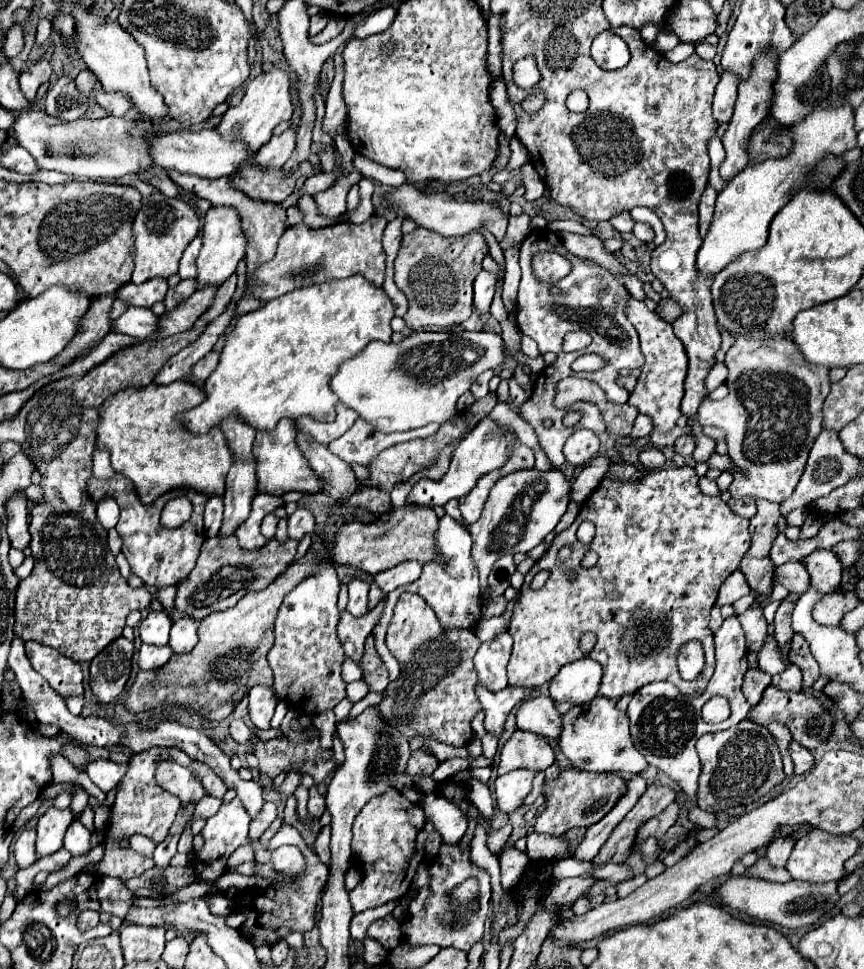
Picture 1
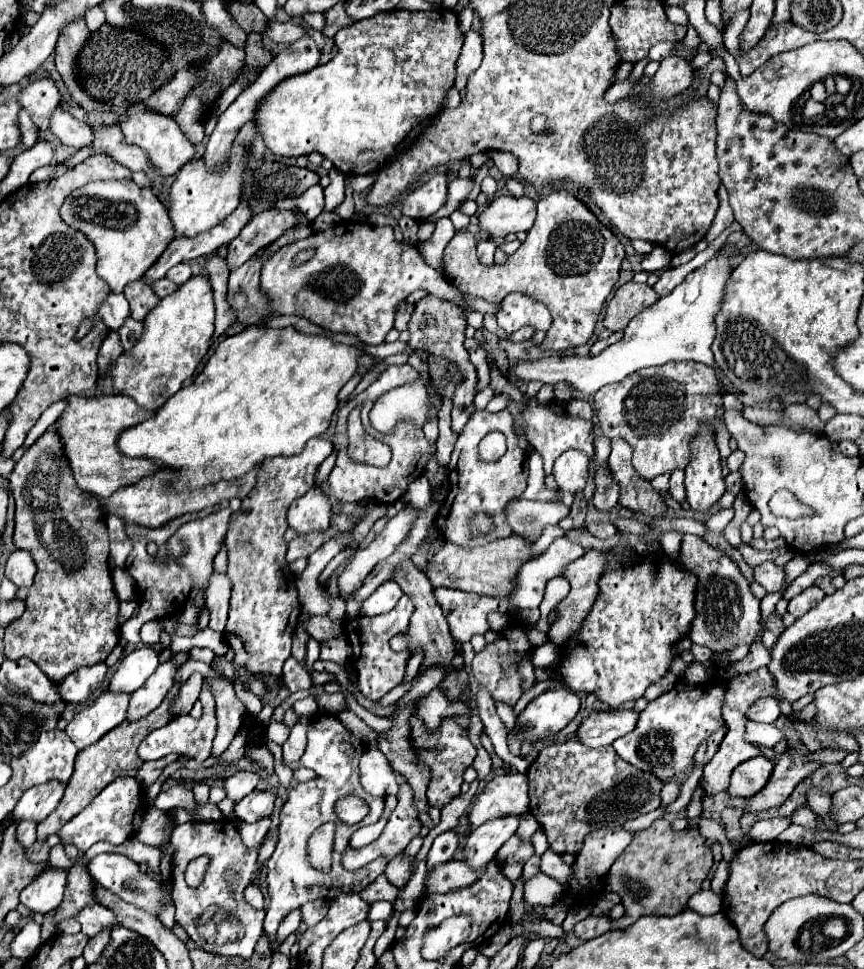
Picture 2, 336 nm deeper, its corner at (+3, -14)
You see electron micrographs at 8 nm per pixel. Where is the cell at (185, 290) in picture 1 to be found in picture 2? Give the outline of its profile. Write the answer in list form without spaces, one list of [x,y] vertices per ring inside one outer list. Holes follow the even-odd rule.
[[[142,280],[130,282],[124,288],[124,296],[130,302],[130,316],[134,320],[144,320],[146,314],[160,302],[160,298],[152,292],[150,286],[146,286]]]

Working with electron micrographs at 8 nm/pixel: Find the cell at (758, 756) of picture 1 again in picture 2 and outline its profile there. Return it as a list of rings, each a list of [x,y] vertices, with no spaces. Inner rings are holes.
[[[756,756],[756,758],[750,758],[748,762],[742,762],[732,772],[728,794],[738,798],[754,796],[758,790],[762,790],[762,786],[766,786],[772,774],[772,768],[774,768],[774,762],[770,762],[764,756]]]

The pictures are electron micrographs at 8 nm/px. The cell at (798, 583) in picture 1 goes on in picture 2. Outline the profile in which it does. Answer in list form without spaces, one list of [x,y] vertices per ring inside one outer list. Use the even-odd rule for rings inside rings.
[[[764,562],[754,568],[754,582],[764,586],[768,592],[780,590],[784,586],[784,570],[774,562]]]

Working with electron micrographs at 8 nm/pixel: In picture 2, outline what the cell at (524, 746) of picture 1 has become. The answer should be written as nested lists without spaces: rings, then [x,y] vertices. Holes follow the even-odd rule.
[[[504,774],[492,778],[468,808],[470,830],[476,830],[488,820],[518,816],[528,812],[528,782],[526,774]]]

